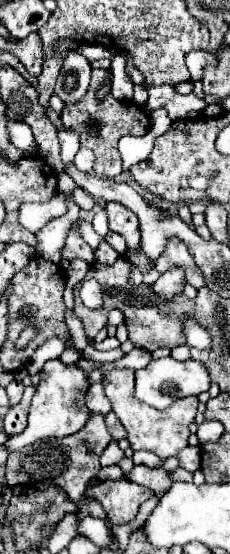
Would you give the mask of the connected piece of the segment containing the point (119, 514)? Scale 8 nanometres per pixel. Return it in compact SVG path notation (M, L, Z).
M121 478L115 482L99 482L97 486L87 490L87 496L93 496L103 504L103 510L113 524L127 524L135 518L141 502L149 500L153 492L145 486L131 482L129 478Z

